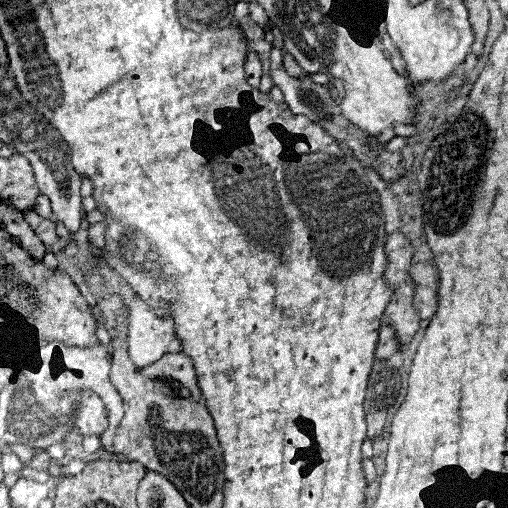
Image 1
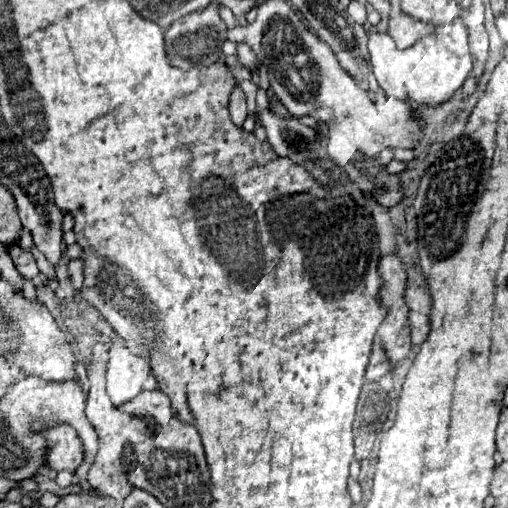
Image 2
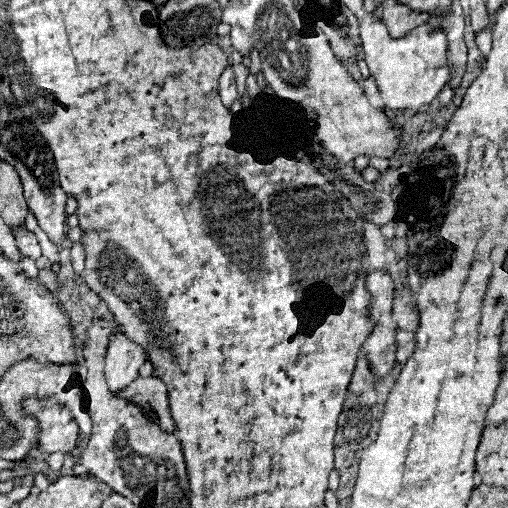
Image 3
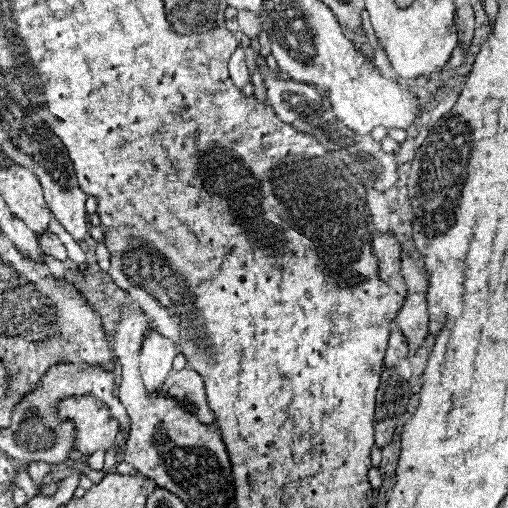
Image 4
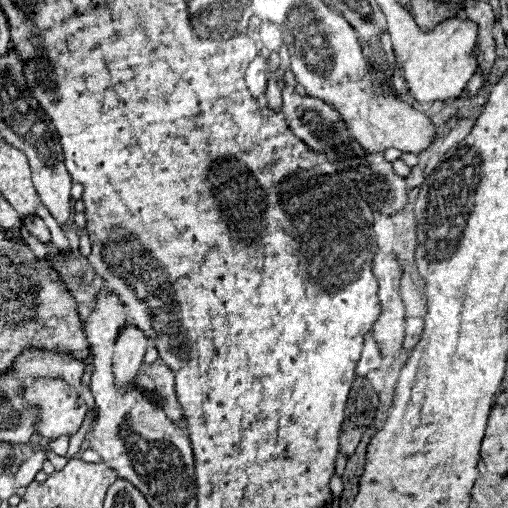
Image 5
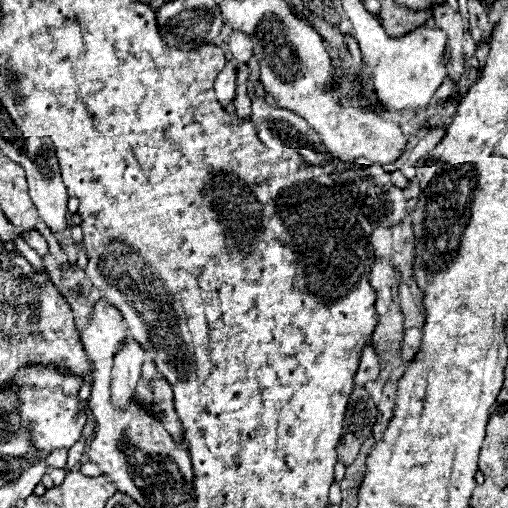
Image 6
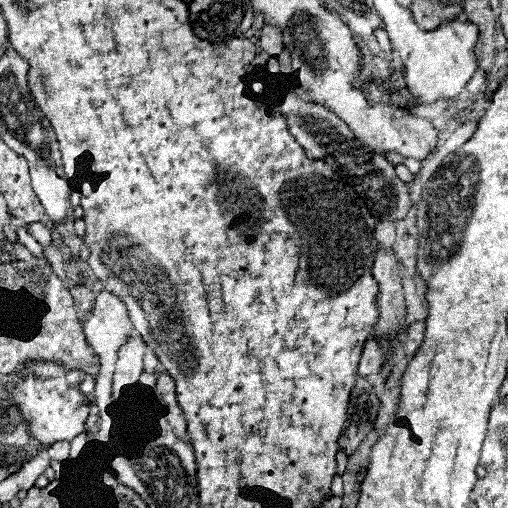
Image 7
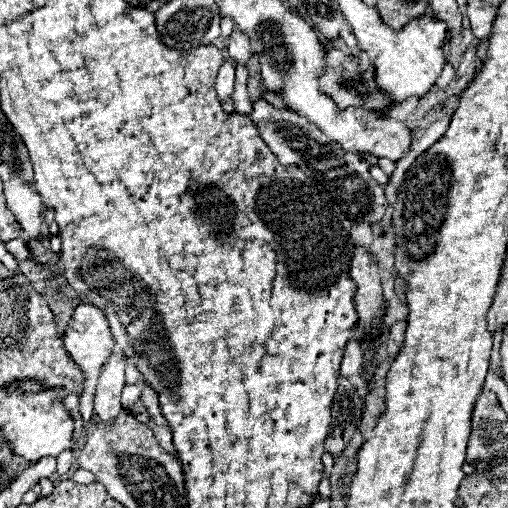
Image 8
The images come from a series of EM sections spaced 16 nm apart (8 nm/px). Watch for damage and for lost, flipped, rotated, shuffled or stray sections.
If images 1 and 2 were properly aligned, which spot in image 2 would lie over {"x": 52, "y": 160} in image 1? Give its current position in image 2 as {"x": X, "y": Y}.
{"x": 34, "y": 193}

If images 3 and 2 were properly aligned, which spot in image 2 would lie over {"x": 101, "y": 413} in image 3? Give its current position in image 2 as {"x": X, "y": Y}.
{"x": 106, "y": 429}

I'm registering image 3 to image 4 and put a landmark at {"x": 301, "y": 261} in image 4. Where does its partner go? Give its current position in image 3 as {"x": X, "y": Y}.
{"x": 275, "y": 279}

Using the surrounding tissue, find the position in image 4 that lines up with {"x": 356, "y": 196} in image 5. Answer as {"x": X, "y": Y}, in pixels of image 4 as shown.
{"x": 349, "y": 176}

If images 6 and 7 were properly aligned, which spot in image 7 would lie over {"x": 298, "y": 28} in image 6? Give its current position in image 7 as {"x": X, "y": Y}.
{"x": 329, "y": 22}

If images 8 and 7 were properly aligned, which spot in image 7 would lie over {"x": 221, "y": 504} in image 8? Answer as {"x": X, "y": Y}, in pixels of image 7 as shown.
{"x": 233, "y": 496}

